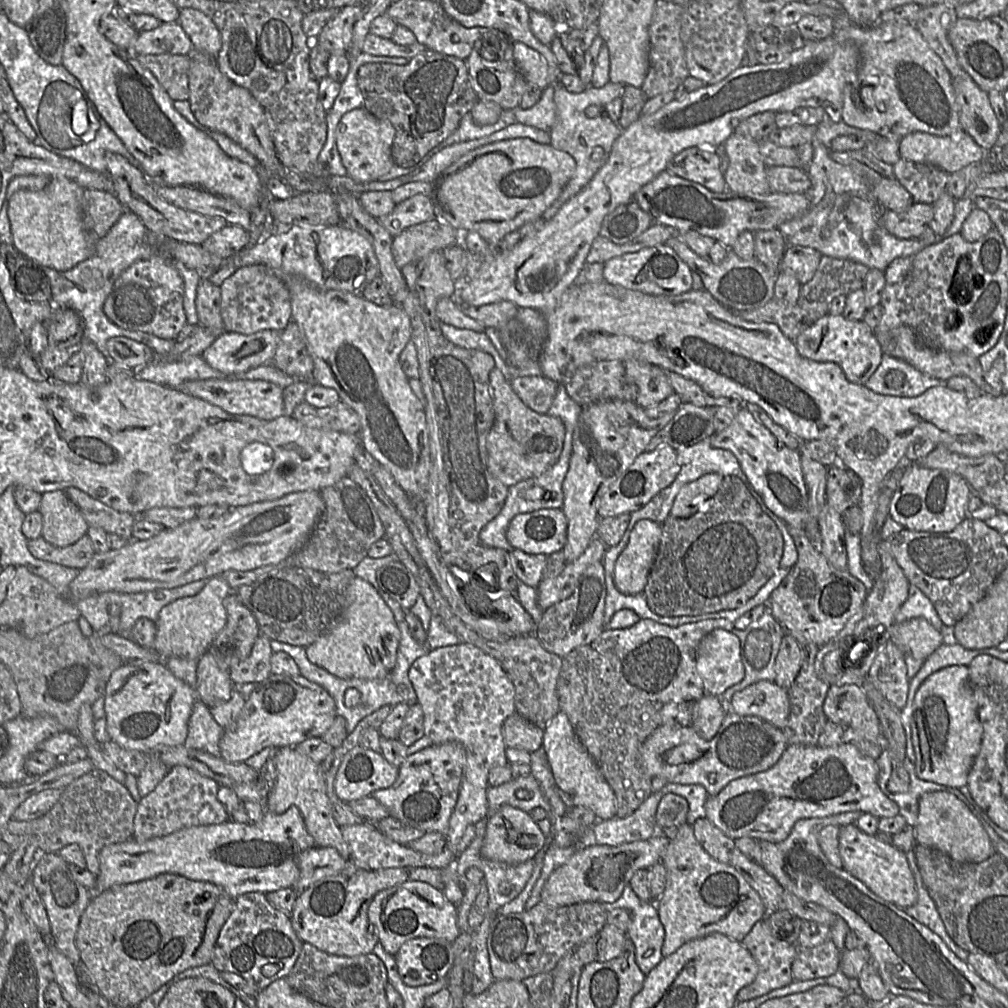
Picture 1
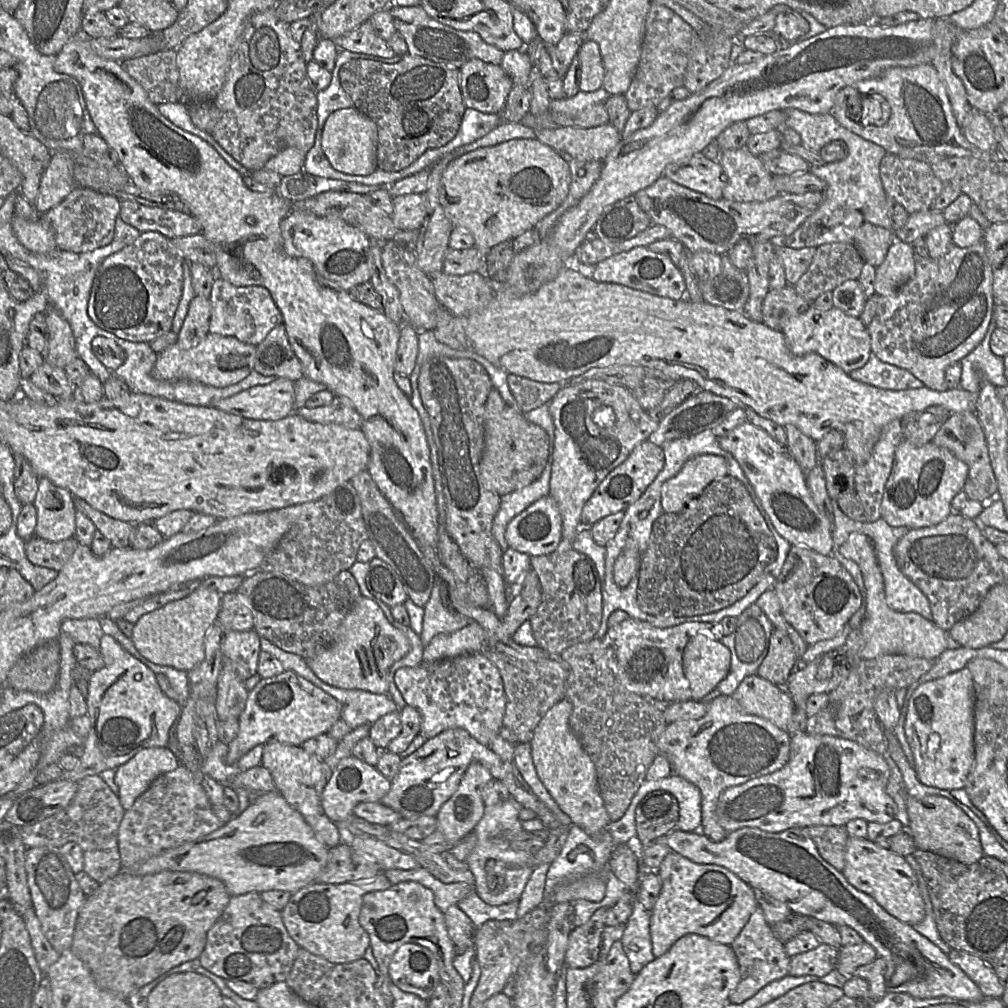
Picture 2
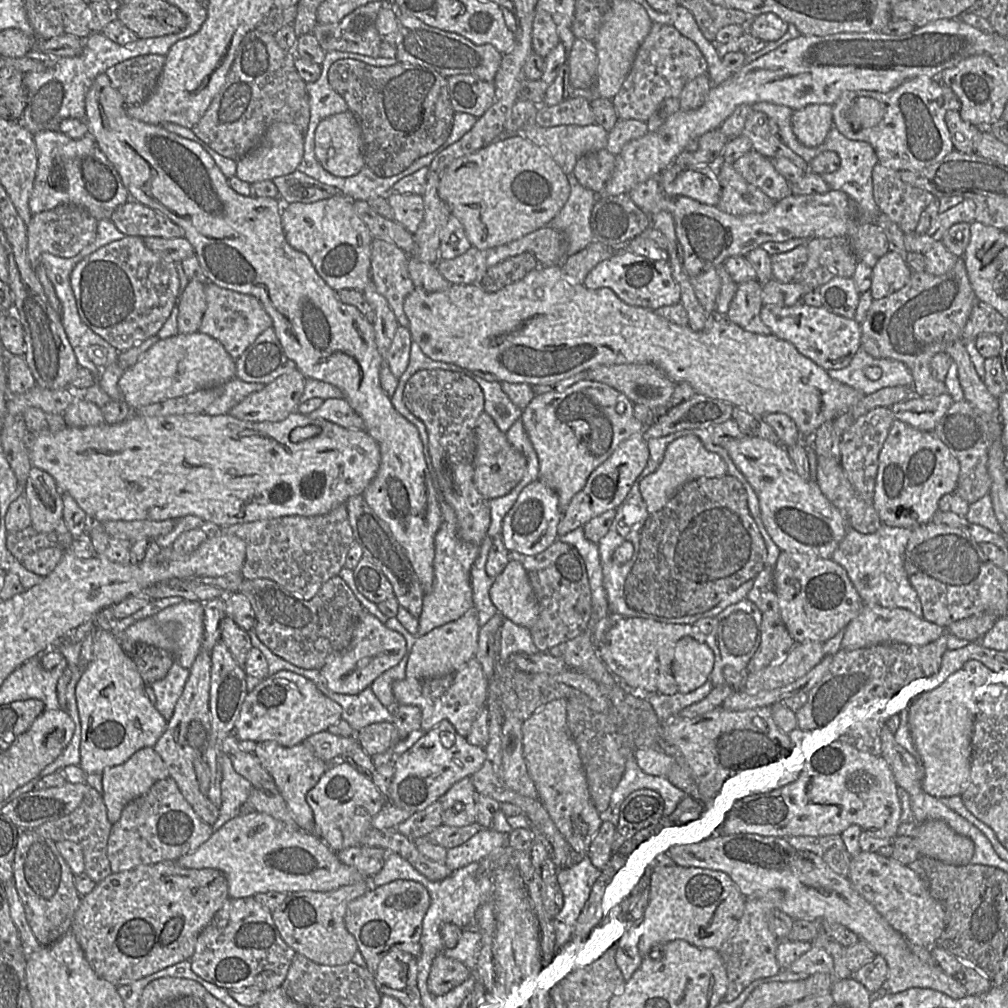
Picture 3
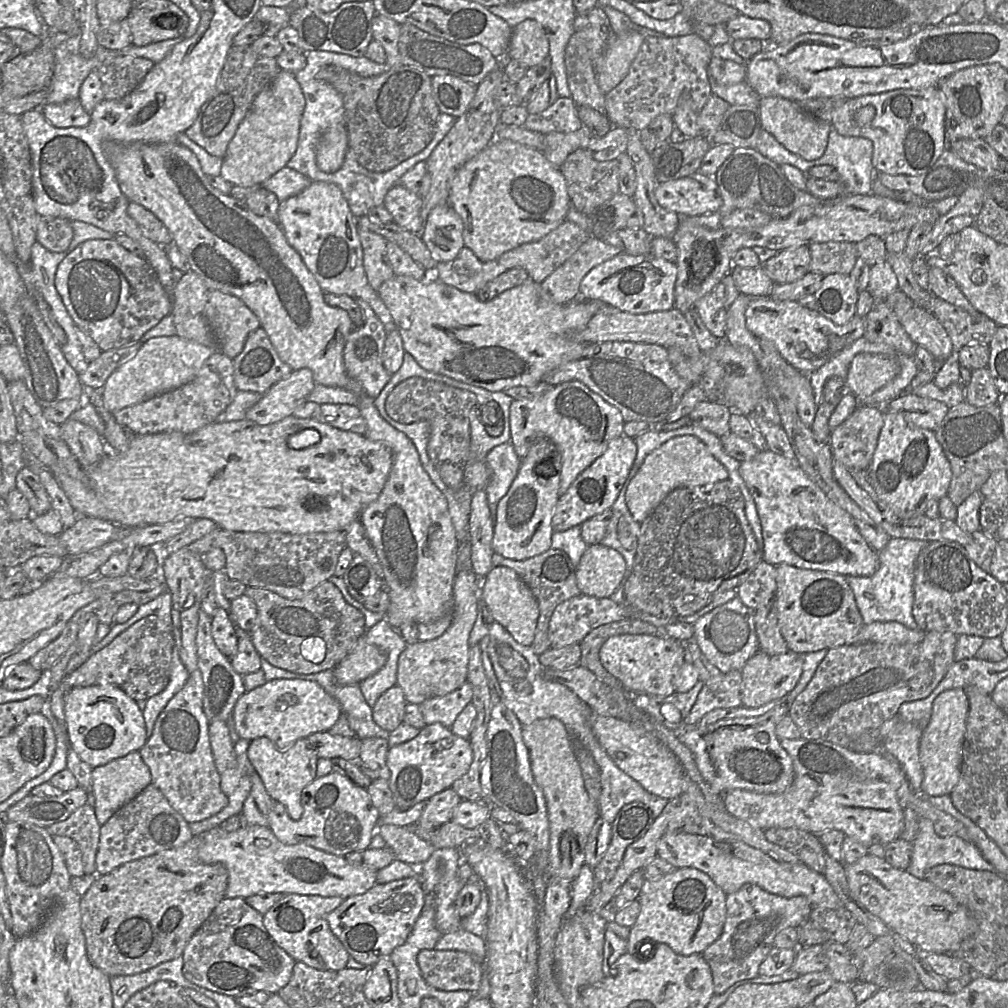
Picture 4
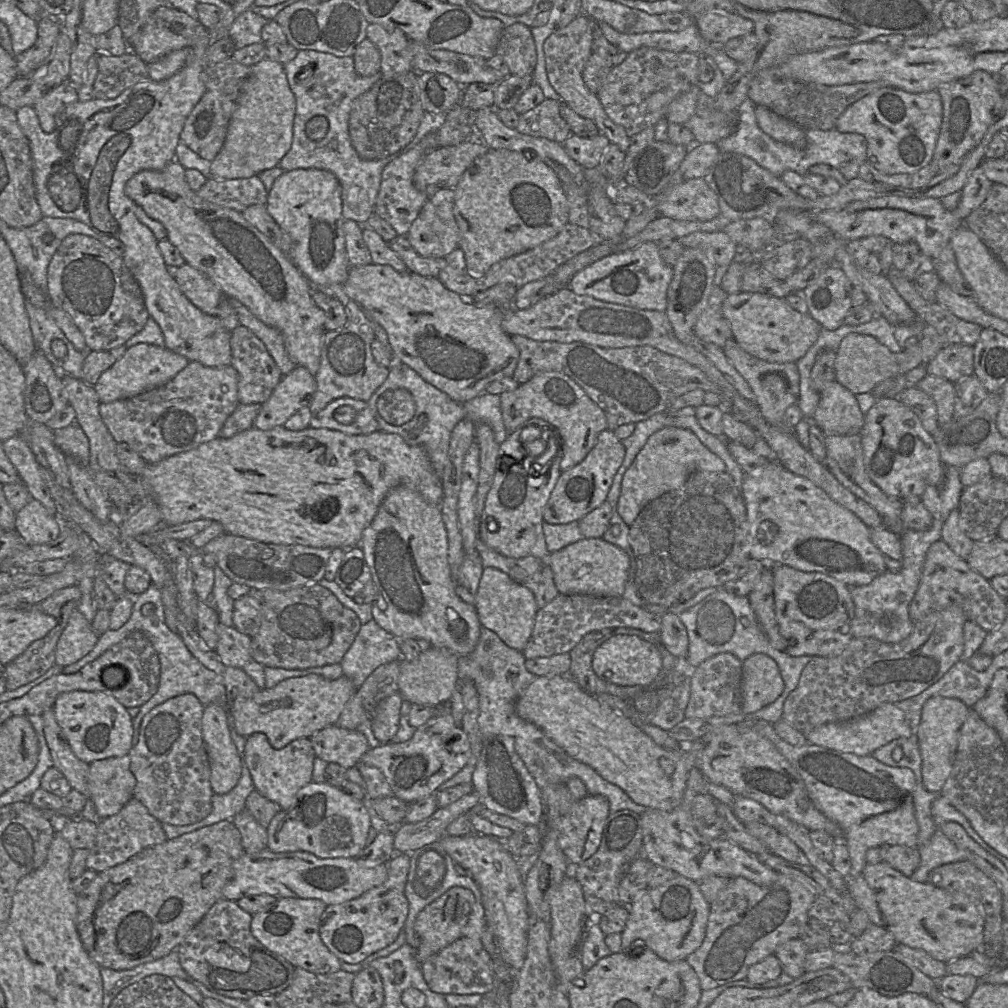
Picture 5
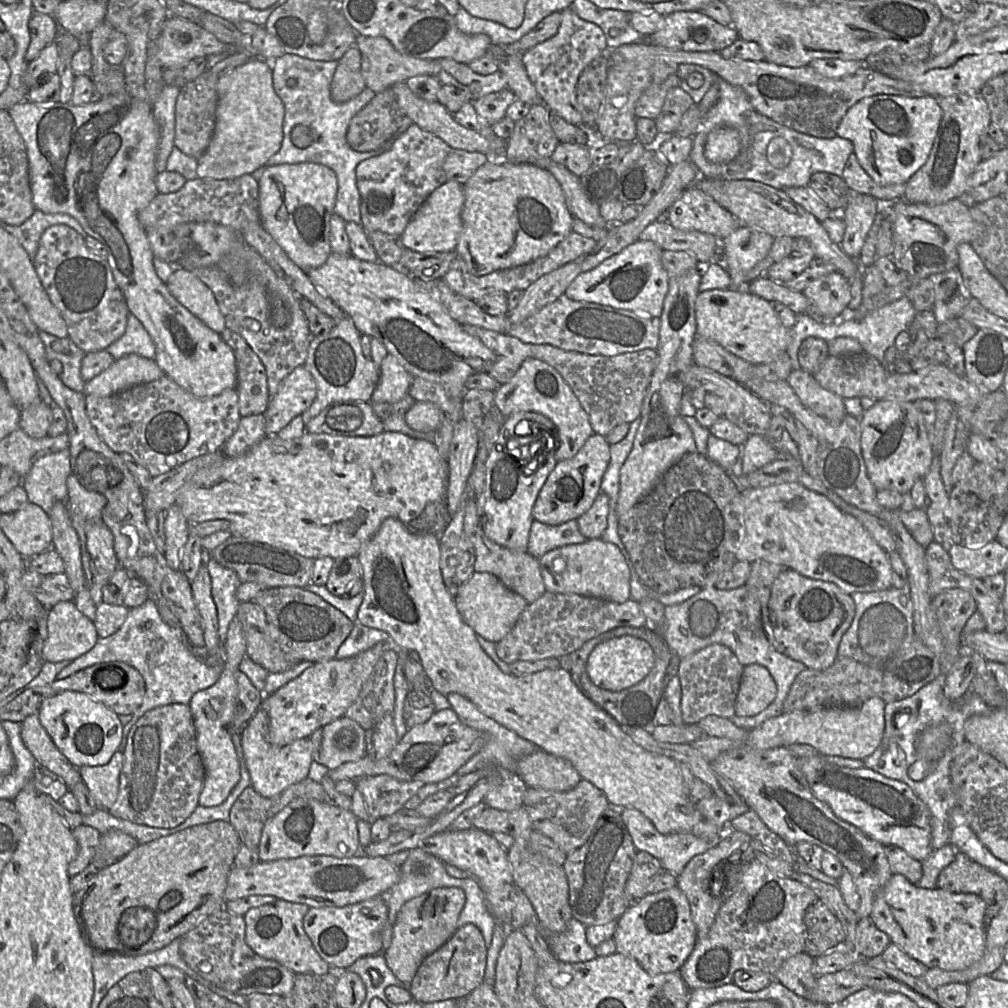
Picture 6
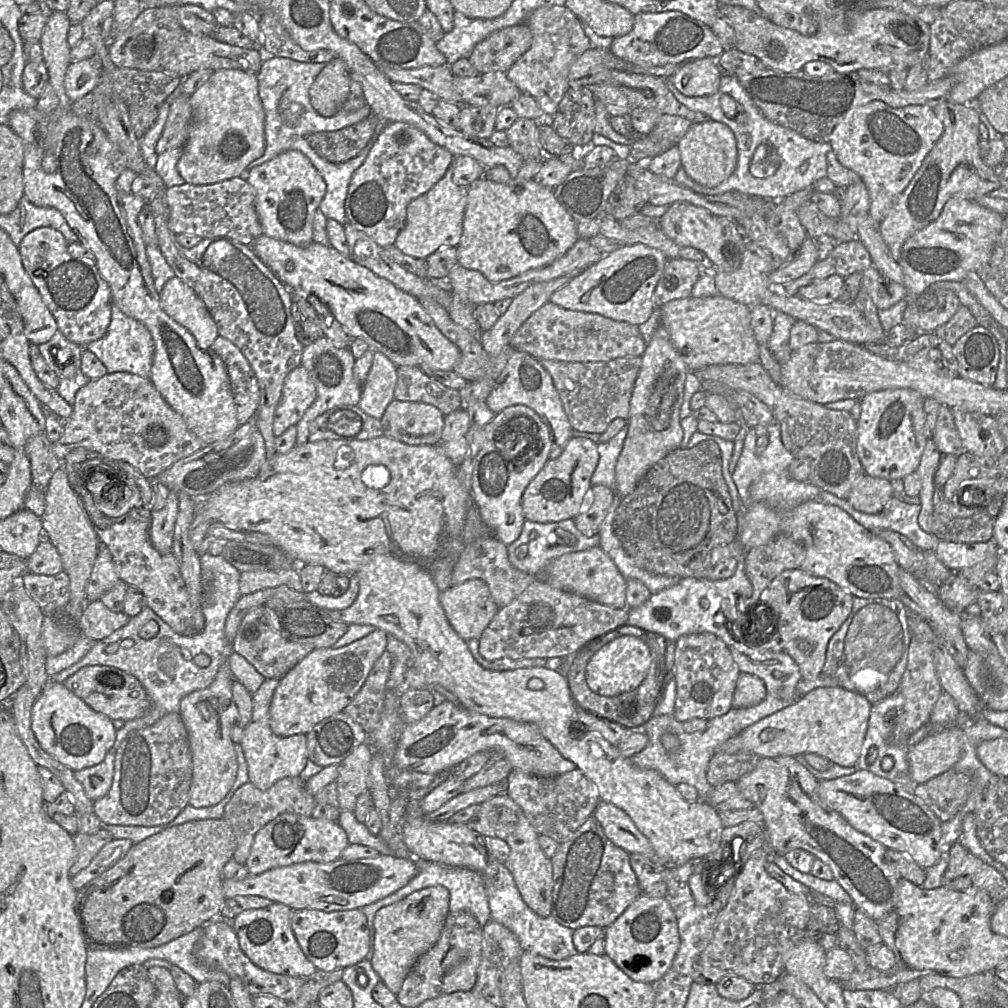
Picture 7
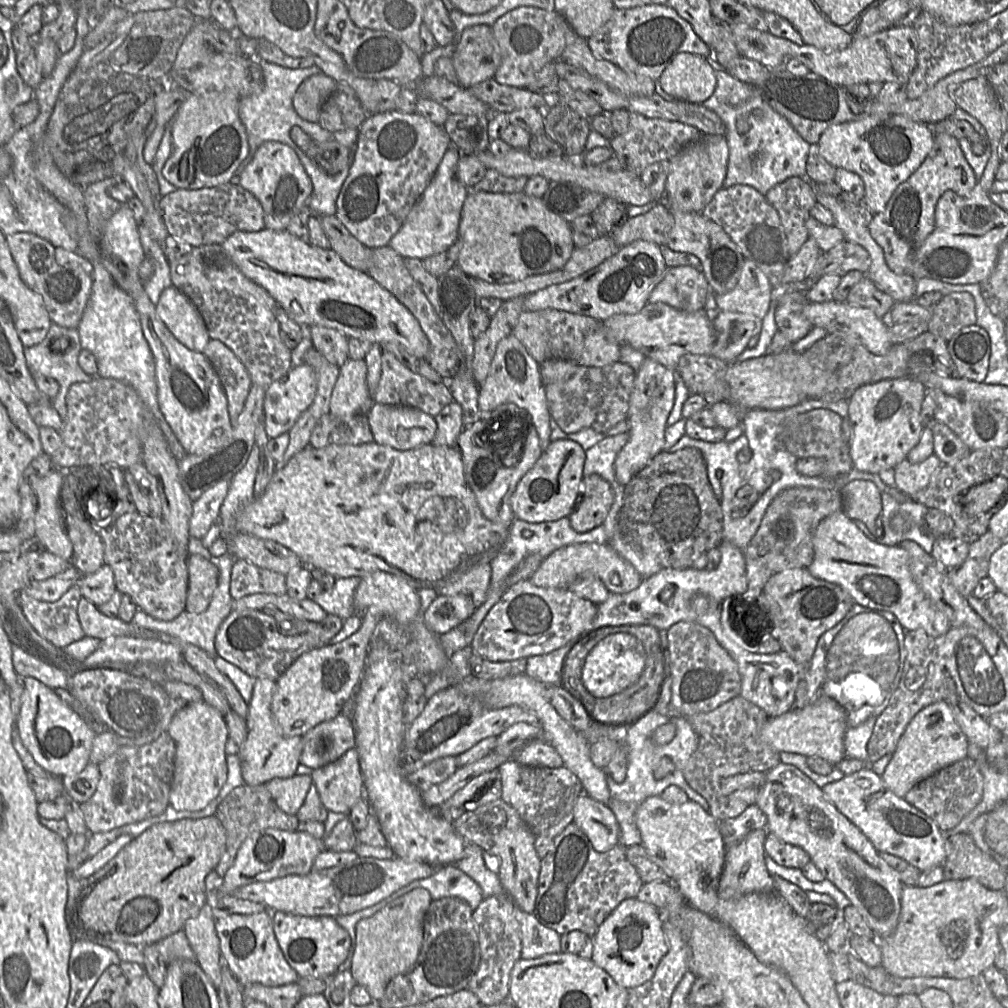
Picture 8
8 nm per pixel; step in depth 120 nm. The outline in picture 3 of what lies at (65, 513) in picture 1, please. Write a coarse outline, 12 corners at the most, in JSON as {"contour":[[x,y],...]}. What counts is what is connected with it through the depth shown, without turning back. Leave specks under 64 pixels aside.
{"contour":[[32,466],[23,495],[31,526],[55,532],[63,522],[62,491]]}

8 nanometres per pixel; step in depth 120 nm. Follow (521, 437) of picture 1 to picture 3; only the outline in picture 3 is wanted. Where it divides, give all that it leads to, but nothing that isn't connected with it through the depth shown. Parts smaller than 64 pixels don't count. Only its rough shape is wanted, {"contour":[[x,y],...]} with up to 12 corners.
{"contour":[[485,411],[476,420],[473,480],[487,499],[507,495],[525,456]]}

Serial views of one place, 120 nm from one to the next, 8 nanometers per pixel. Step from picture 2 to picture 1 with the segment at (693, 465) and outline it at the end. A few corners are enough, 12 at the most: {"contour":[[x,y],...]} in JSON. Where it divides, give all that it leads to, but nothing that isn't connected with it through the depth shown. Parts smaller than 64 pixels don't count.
{"contour":[[708,473],[684,485],[670,516],[689,518],[714,497],[723,478]]}

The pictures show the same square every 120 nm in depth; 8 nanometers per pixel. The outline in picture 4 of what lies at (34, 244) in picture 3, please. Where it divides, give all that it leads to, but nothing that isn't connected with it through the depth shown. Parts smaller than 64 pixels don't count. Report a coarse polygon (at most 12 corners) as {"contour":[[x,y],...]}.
{"contour":[[40,216],[36,241],[51,252],[66,251],[71,221]]}

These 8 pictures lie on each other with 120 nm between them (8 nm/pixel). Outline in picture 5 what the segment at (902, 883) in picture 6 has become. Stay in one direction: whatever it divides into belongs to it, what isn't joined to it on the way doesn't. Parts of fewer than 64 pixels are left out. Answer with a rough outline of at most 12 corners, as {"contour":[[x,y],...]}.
{"contour":[[886,862],[848,880],[857,909],[946,964],[982,944],[984,908]]}

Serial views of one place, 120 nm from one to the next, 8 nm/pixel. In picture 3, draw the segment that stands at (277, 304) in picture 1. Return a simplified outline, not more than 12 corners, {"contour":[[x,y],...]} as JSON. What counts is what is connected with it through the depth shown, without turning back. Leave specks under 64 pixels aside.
{"contour":[[205,284],[199,332],[234,359],[273,324],[254,296]]}

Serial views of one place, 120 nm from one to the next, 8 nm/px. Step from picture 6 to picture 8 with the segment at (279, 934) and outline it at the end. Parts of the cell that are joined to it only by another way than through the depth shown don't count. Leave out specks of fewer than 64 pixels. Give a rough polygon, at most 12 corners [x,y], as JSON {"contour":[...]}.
{"contour":[[272,912],[215,921],[220,951],[241,985],[298,982]]}

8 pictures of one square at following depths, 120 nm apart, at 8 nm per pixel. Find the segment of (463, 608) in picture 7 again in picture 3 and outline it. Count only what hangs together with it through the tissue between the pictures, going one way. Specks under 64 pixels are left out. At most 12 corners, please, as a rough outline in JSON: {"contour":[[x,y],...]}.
{"contour":[[510,561],[493,579],[492,603],[530,629],[539,606],[524,567]]}

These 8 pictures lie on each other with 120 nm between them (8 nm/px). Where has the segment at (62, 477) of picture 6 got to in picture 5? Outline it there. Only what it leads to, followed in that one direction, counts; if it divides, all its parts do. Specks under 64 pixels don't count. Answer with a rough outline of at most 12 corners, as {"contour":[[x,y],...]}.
{"contour":[[77,422],[55,430],[55,445],[87,465],[89,440]]}

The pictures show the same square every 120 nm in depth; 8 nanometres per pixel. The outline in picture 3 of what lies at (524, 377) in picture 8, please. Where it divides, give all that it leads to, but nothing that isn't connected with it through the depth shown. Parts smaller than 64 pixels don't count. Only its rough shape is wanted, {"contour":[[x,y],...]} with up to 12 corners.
{"contour":[[581,380],[522,410],[562,511],[621,442],[634,404]]}

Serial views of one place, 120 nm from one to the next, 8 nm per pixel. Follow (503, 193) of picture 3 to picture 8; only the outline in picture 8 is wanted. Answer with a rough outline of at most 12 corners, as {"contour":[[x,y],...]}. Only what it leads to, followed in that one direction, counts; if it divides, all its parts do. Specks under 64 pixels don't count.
{"contour":[[470,192],[457,264],[508,284],[562,268],[569,222],[523,192]]}

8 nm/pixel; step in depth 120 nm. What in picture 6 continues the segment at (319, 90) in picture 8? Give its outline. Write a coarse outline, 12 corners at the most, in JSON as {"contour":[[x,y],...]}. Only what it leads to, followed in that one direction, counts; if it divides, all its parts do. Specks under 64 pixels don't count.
{"contour":[[349,48],[337,62],[330,86],[334,102],[366,87],[361,53]]}

